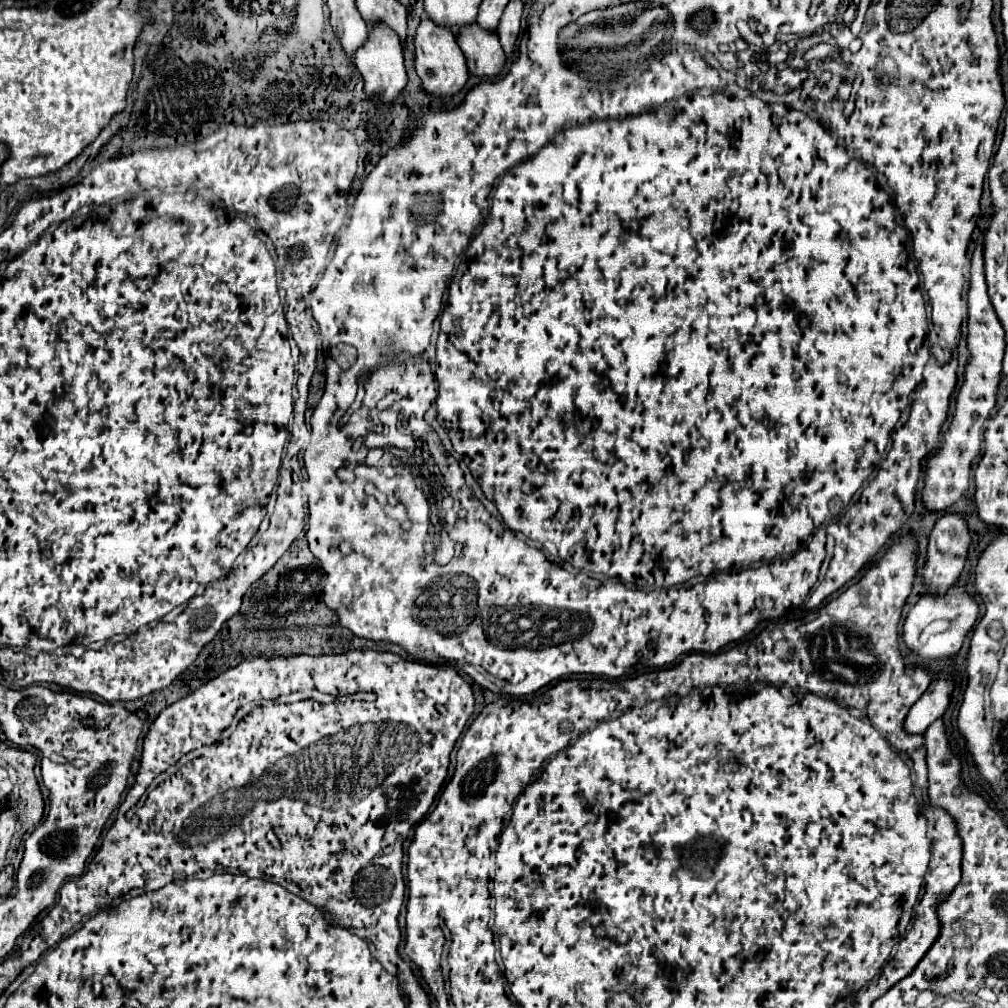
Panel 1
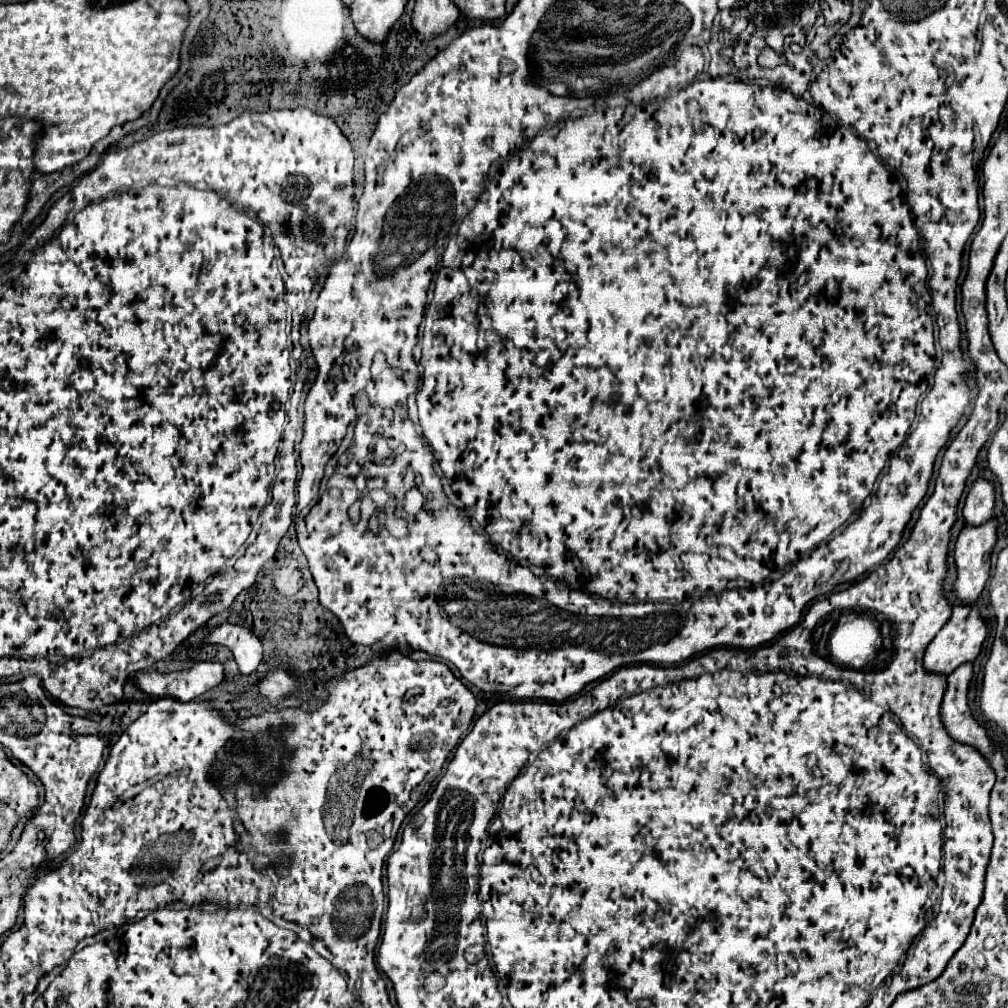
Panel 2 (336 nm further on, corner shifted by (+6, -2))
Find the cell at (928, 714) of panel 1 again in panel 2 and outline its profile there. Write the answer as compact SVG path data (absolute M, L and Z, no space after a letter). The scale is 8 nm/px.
M970 605L954 607L952 617L948 619L948 623L940 629L940 633L934 637L934 641L926 649L924 669L928 673L948 677L950 673L954 673L954 669L958 669L964 663L972 663L978 657L984 637L986 637L986 625L982 621L980 613L974 607L970 607Z

